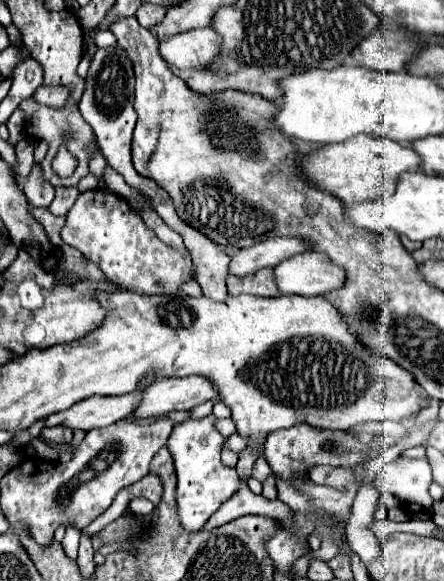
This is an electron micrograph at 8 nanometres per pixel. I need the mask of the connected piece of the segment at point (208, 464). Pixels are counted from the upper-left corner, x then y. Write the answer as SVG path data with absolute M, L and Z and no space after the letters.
M208 415L204 419L190 419L184 423L174 425L174 431L166 443L172 459L174 469L178 475L176 485L176 503L178 503L178 519L184 531L200 531L204 523L210 519L218 507L228 501L240 487L240 479L234 467L226 467L220 461L220 451L224 445L224 437L216 431L216 417Z

